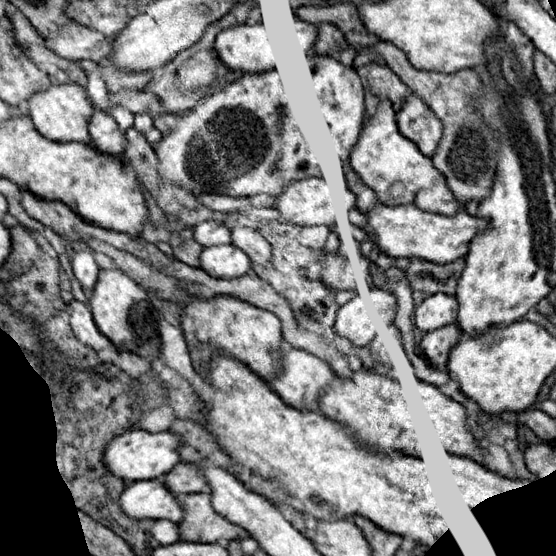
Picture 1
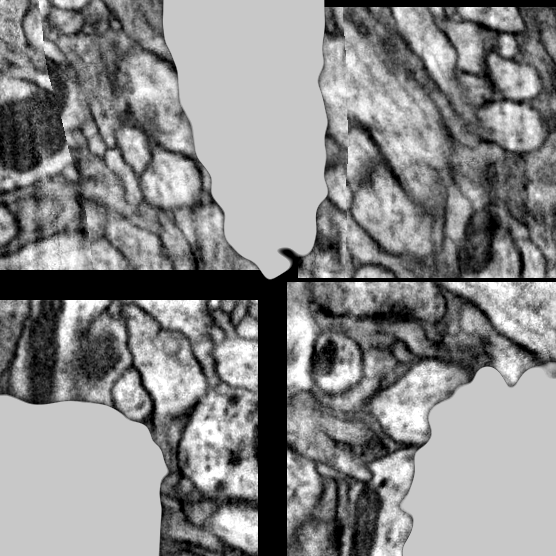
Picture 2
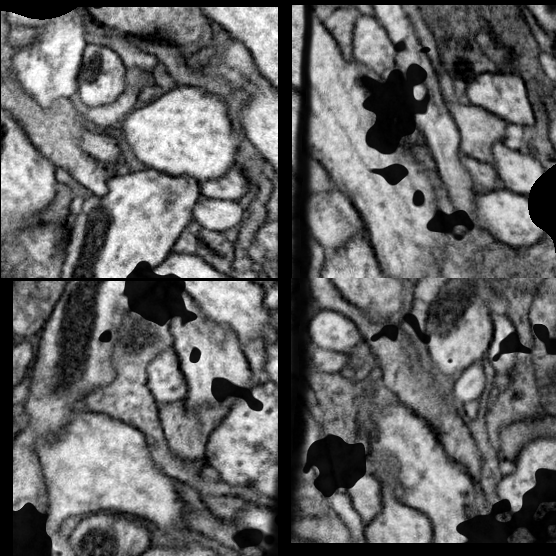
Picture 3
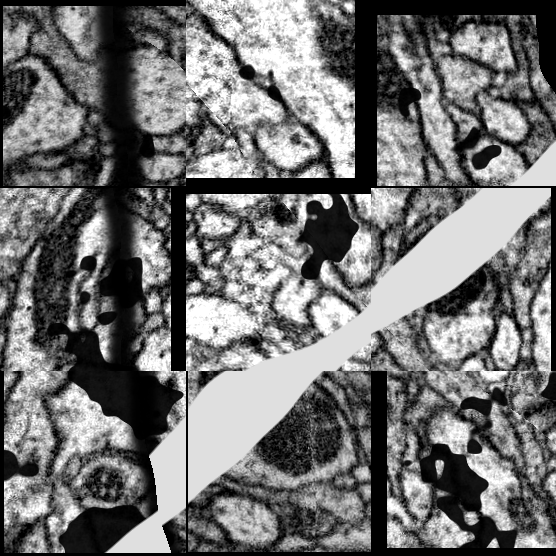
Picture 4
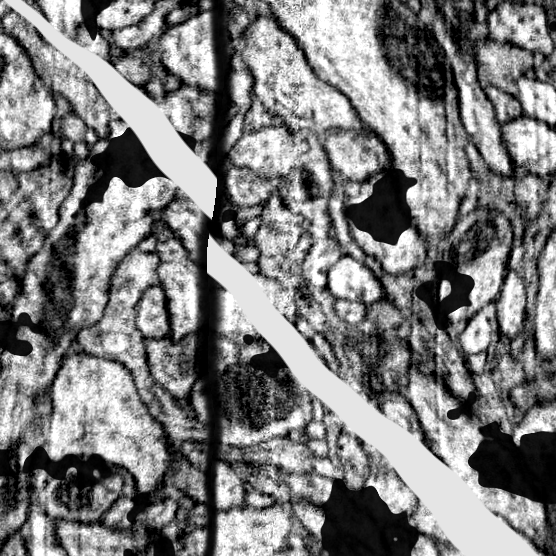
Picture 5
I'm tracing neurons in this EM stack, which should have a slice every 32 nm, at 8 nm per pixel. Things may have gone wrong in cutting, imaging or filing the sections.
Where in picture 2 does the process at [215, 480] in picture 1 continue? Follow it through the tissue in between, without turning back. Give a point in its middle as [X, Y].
[412, 18]

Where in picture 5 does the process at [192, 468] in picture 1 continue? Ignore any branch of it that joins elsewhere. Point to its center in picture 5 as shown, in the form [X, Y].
[507, 106]

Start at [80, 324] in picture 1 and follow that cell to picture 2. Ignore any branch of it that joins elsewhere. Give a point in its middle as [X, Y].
[532, 260]

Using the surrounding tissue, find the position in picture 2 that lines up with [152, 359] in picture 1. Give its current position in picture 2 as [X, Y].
[481, 213]

